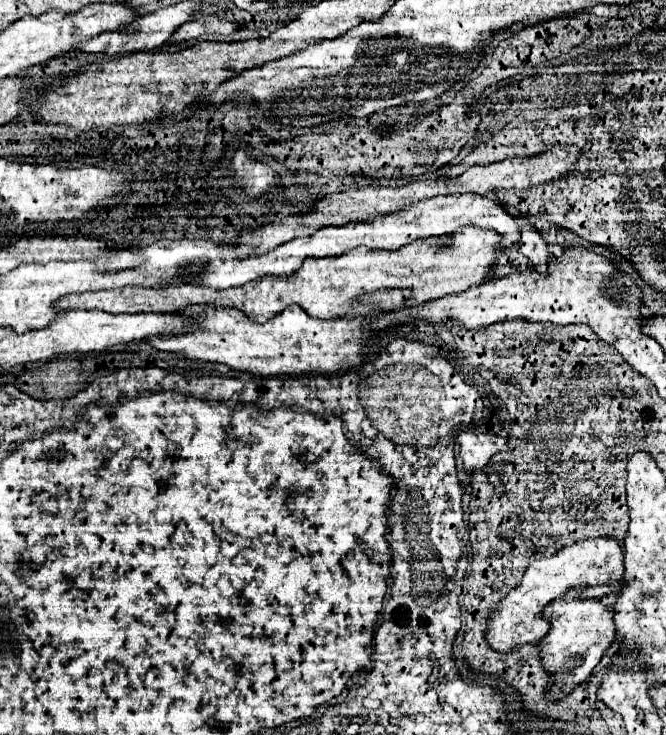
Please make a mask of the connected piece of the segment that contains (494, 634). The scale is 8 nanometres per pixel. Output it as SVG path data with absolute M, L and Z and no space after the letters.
M598 537L598 539L578 541L574 545L562 547L550 559L532 561L530 567L526 569L522 581L518 583L518 587L506 599L502 599L496 605L496 609L492 611L490 621L488 621L488 643L496 651L508 651L508 649L514 649L516 645L534 643L534 641L542 639L544 633L548 633L548 619L544 619L544 615L542 615L544 605L548 605L550 601L560 597L568 589L582 589L588 597L594 597L594 595L596 597L604 597L604 595L620 591L622 579L624 579L624 549L622 549L622 543L616 537Z

